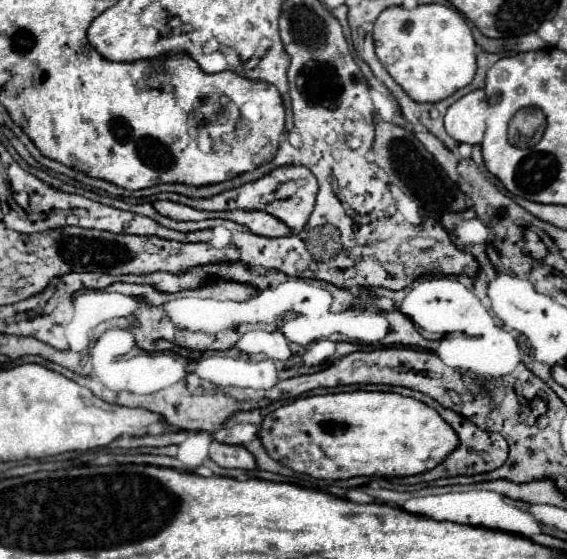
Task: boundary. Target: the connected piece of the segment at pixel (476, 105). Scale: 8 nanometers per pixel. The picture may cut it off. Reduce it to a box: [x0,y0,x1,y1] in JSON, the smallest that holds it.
[445,90,489,144]

